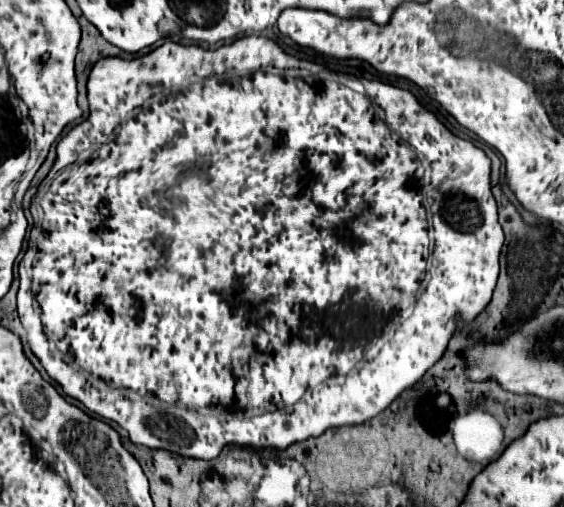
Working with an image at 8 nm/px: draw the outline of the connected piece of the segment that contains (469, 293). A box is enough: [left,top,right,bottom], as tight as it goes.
[17,36,505,460]

